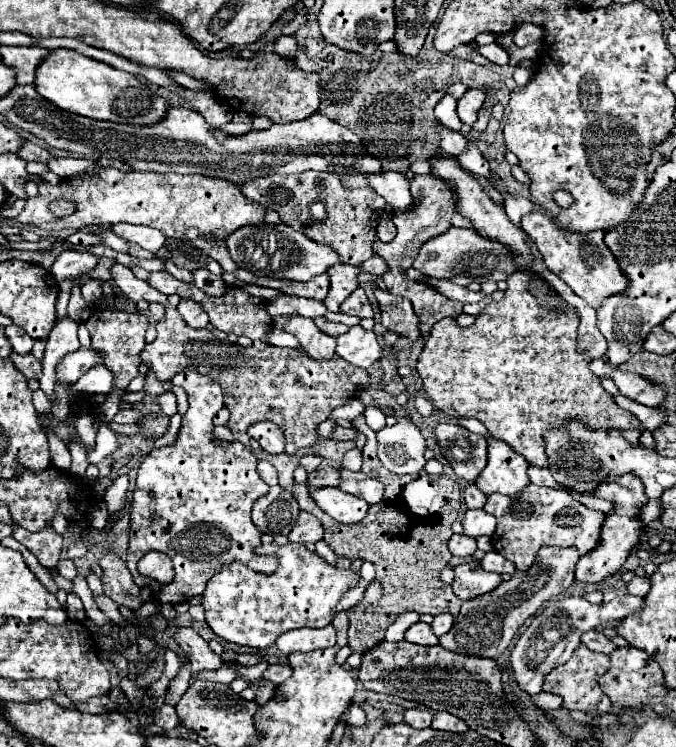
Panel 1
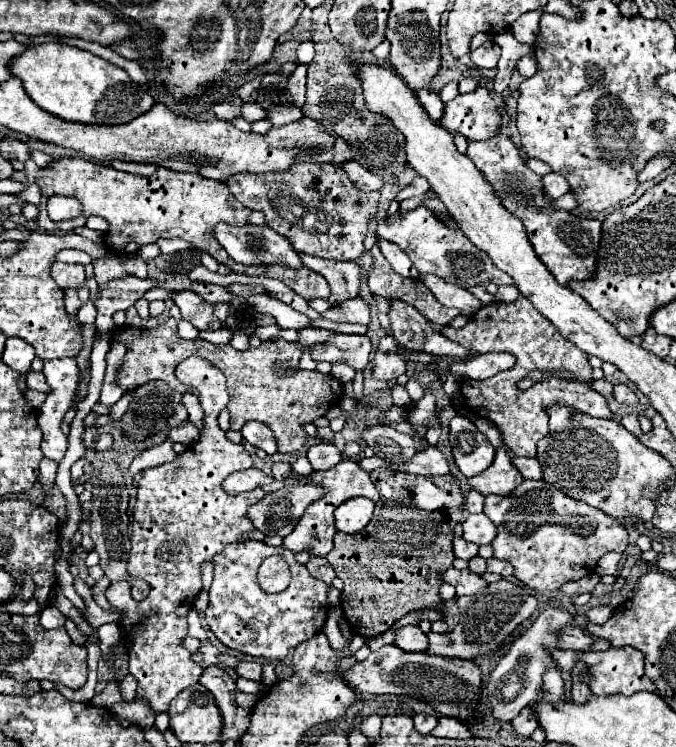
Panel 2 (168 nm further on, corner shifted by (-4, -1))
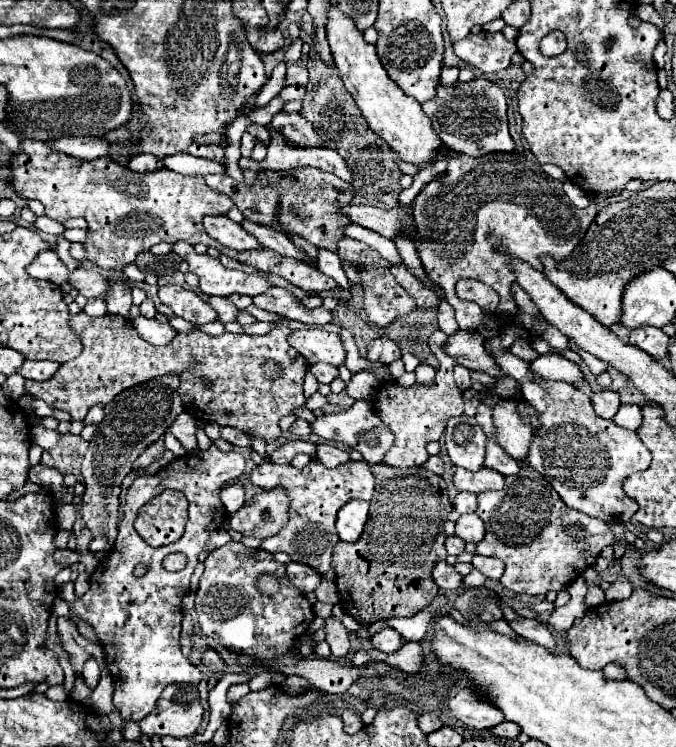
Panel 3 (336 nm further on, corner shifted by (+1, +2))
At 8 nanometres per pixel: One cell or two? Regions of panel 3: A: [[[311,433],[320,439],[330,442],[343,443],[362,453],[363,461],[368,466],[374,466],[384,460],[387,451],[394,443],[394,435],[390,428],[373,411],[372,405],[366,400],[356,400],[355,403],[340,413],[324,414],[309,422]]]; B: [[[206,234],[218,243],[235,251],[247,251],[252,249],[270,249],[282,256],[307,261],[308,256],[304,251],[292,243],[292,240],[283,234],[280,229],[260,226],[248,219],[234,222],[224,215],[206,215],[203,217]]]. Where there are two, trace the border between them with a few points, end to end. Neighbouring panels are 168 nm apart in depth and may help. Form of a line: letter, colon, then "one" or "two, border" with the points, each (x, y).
A: one
B: two, border (241, 222), (241, 226), (253, 236), (261, 247)

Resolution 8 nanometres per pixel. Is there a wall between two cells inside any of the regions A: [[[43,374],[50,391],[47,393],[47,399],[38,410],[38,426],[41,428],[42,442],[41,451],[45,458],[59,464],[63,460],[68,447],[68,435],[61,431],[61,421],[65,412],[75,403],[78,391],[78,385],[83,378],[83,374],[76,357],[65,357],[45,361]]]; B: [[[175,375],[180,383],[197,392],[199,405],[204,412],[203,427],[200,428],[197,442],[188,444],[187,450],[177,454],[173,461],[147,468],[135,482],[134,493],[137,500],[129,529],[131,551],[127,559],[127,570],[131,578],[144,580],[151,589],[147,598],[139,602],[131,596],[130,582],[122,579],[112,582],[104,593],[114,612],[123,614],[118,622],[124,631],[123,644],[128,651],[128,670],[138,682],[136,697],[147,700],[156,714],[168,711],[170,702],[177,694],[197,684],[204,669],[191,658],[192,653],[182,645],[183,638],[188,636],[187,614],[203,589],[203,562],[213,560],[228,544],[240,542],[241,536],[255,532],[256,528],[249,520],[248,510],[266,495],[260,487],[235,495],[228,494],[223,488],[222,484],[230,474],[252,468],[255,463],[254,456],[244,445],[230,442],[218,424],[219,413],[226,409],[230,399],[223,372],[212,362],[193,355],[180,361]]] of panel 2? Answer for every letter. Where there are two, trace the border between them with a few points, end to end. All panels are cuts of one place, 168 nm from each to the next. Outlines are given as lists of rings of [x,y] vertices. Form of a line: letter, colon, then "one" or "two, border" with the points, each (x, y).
A: one
B: one

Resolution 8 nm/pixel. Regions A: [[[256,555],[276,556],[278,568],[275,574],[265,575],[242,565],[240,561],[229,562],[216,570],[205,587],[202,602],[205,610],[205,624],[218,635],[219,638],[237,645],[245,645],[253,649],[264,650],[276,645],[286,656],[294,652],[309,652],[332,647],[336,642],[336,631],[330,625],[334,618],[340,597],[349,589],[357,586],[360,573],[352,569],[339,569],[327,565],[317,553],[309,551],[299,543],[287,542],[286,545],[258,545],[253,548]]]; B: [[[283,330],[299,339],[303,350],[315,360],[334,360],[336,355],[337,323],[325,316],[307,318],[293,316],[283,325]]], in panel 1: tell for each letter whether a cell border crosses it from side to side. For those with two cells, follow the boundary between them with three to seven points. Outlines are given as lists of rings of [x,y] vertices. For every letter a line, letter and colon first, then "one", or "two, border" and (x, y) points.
A: two, border (329, 625), (326, 624), (322, 627), (302, 626), (285, 631), (276, 639), (274, 644)
B: two, border (314, 318), (315, 325), (322, 332), (335, 338)

